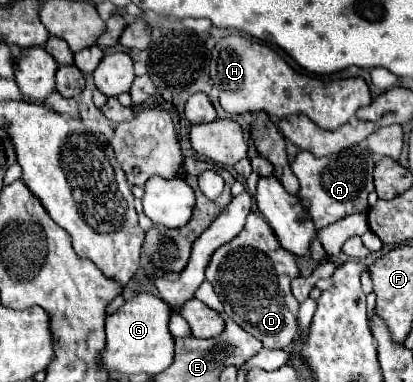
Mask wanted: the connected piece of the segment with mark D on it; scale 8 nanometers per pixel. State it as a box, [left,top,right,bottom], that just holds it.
[205,213,299,349]

